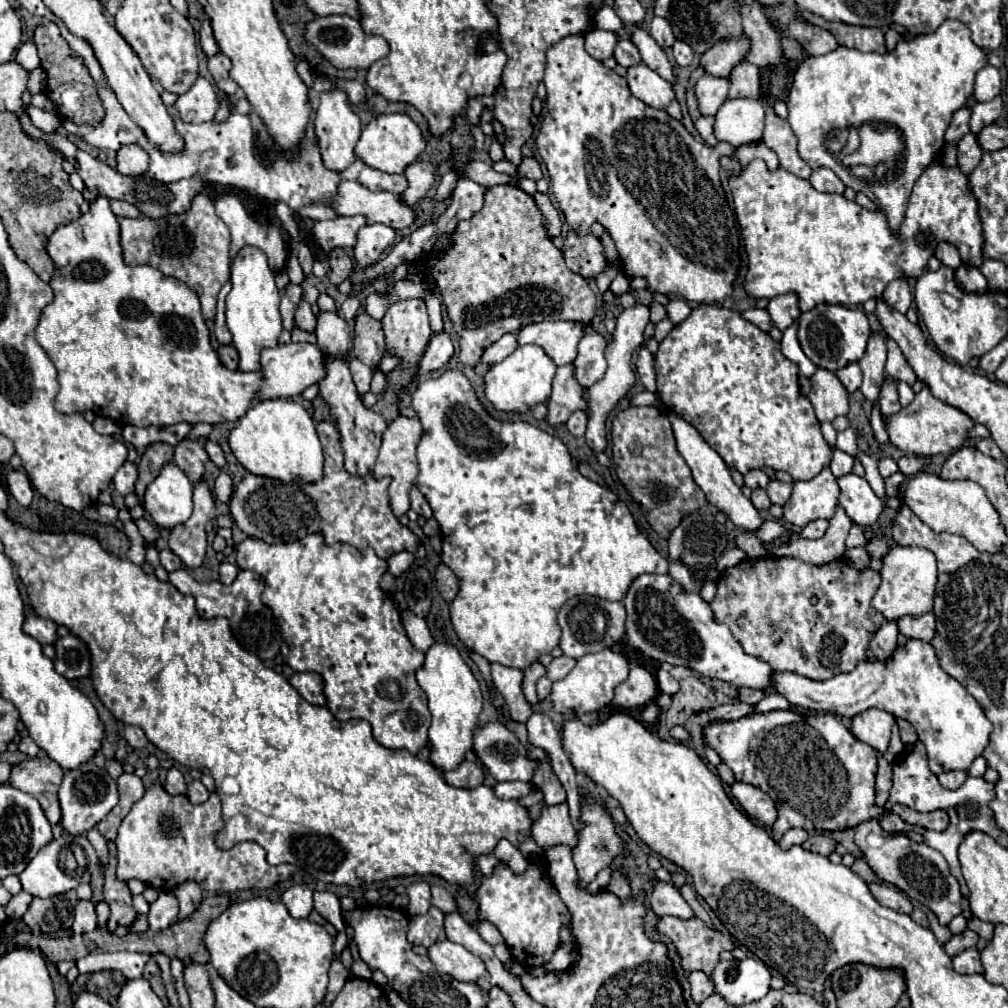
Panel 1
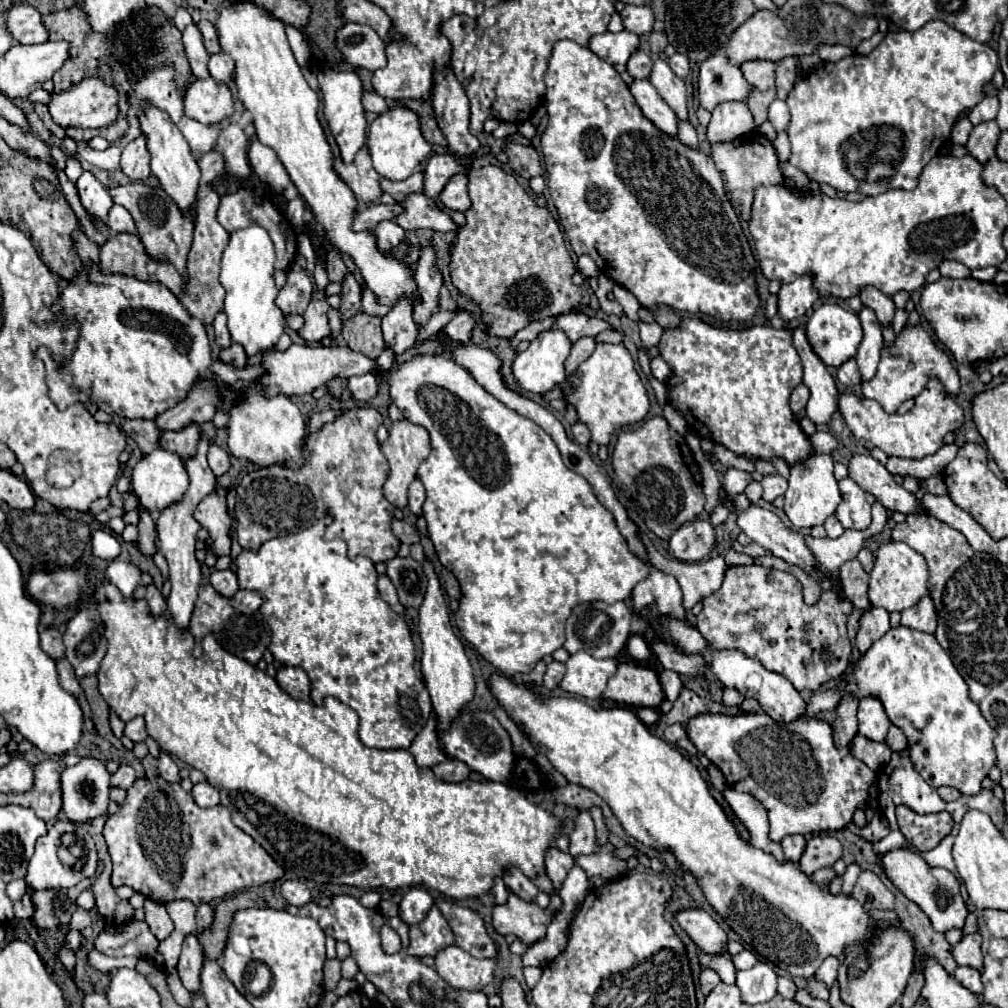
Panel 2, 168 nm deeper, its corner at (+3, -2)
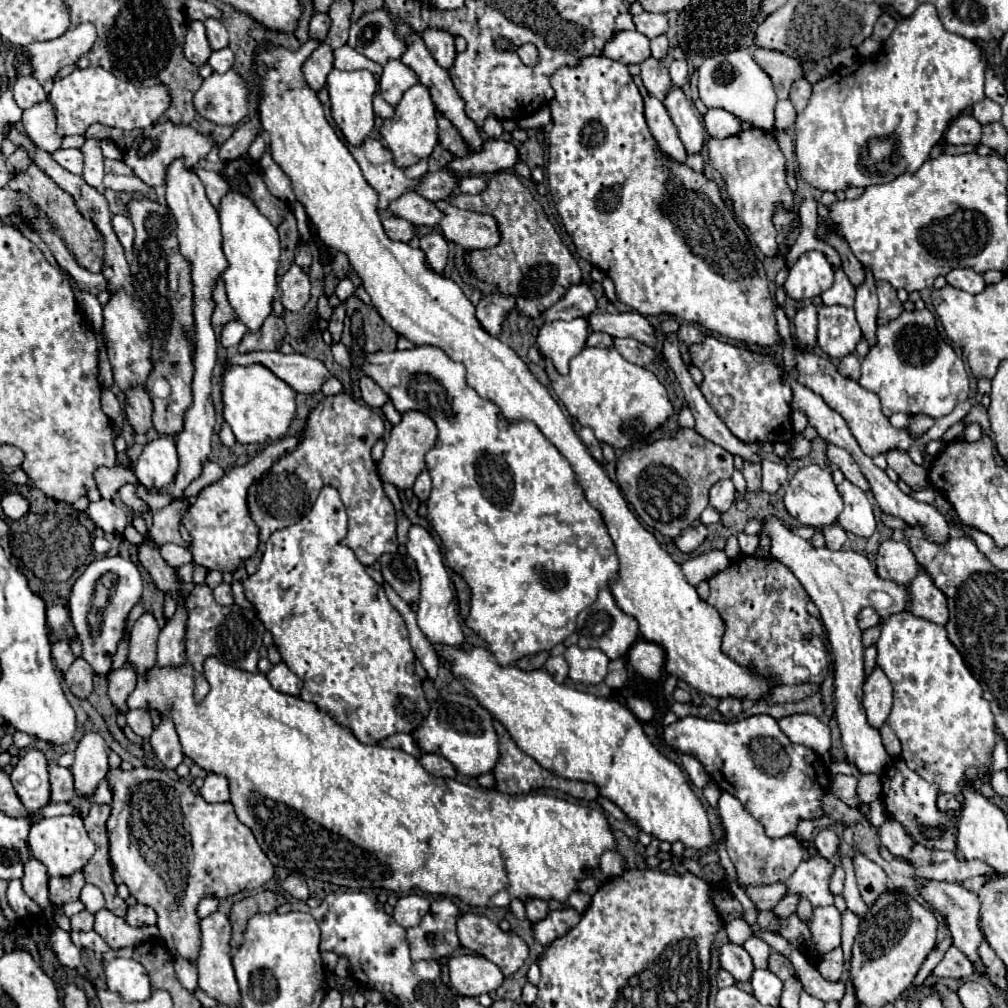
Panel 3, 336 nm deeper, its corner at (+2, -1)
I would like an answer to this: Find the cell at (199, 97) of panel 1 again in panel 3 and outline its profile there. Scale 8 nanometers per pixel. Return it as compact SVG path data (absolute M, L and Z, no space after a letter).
M228 70L208 76L194 94L196 112L214 124L238 124L248 112L248 88L242 78Z

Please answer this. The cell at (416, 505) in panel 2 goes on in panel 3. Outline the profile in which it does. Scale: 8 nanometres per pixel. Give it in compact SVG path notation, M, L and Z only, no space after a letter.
M424 470L424 472L420 472L418 474L418 478L416 478L416 482L414 482L414 494L418 496L418 500L420 502L426 502L428 500L428 496L430 496L430 490L432 490L432 482L430 482L430 476L428 476L428 472Z

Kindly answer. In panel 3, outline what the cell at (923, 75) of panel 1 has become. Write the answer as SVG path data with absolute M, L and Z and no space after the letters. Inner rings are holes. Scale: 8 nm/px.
M922 4L922 6L918 6L918 10L916 10L910 18L904 18L904 20L894 28L894 32L888 36L888 40L882 42L880 52L876 52L874 56L868 56L868 58L858 58L858 60L854 62L854 66L850 66L850 68L838 68L838 70L834 70L832 74L828 74L826 78L818 80L818 82L812 86L812 96L810 96L806 108L804 108L802 112L798 112L798 118L796 118L796 124L794 124L794 126L796 126L796 142L794 142L794 144L796 144L796 162L798 162L798 172L800 172L800 176L802 176L808 184L812 184L814 188L818 188L818 190L822 190L822 192L824 192L824 190L828 190L828 192L838 192L838 190L846 190L846 188L850 188L850 186L862 186L862 188L866 188L866 186L872 186L872 184L886 184L886 182L892 182L894 178L898 178L898 176L902 176L902 174L914 174L914 172L922 166L922 162L928 160L932 146L938 144L938 142L944 138L944 132L946 132L948 124L950 124L954 118L958 118L966 108L970 108L972 104L976 104L976 102L980 102L980 100L984 98L984 76L986 76L986 60L984 60L984 54L982 54L980 46L978 46L974 40L968 40L968 38L964 38L964 36L958 36L958 34L948 32L948 30L942 26L942 22L940 22L940 18L938 18L938 14L936 14L936 8L934 8L932 4ZM884 136L890 136L890 138L894 138L894 140L898 142L898 154L900 154L900 158L894 162L894 166L890 168L890 172L888 172L886 176L870 176L864 168L858 166L862 148L864 148L864 144L866 144L870 138L884 138Z

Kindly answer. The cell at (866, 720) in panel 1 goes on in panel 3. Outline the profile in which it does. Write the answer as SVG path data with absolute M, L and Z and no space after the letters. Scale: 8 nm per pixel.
M874 668L874 672L864 682L864 710L868 716L868 724L872 728L880 728L892 708L892 686L884 672L880 668Z

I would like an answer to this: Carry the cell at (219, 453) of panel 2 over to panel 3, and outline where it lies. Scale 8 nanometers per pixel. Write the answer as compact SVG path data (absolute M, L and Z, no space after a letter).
M206 462L206 464L204 464L204 470L202 470L202 476L200 476L196 482L192 482L192 486L188 486L186 496L190 498L190 496L198 494L202 488L206 488L208 484L220 480L222 476L224 476L224 470L220 468L220 464L216 464L216 462Z

